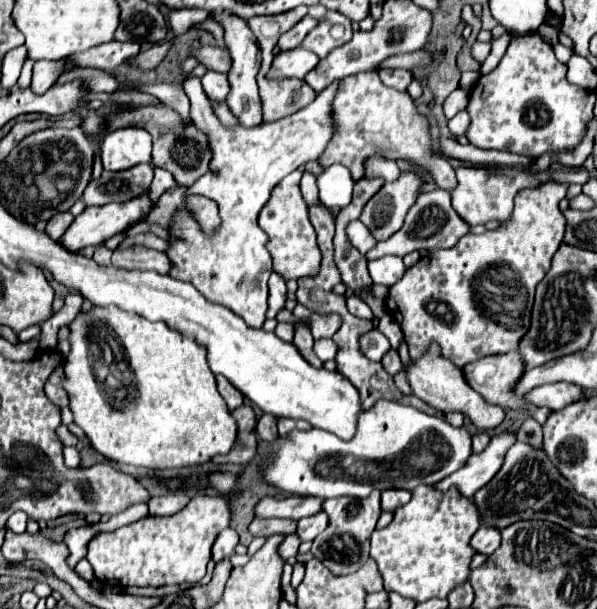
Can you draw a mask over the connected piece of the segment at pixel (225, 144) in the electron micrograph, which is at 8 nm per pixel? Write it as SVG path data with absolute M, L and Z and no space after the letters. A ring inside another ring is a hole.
M189 78L183 82L183 90L191 102L191 120L207 134L213 150L209 172L189 186L187 194L199 194L217 202L221 226L215 230L215 234L207 236L195 218L181 206L173 214L169 226L169 246L165 250L167 258L173 262L169 276L193 284L201 294L205 294L205 298L209 298L209 302L217 302L233 310L247 322L247 326L261 328L265 322L267 280L273 272L271 254L265 248L267 236L259 228L257 216L269 200L271 190L287 174L305 166L309 160L317 160L319 154L323 154L333 134L333 120L329 114L337 84L339 82L333 82L297 114L277 122L259 124L255 128L231 128L221 124L221 120L215 116L199 78Z

